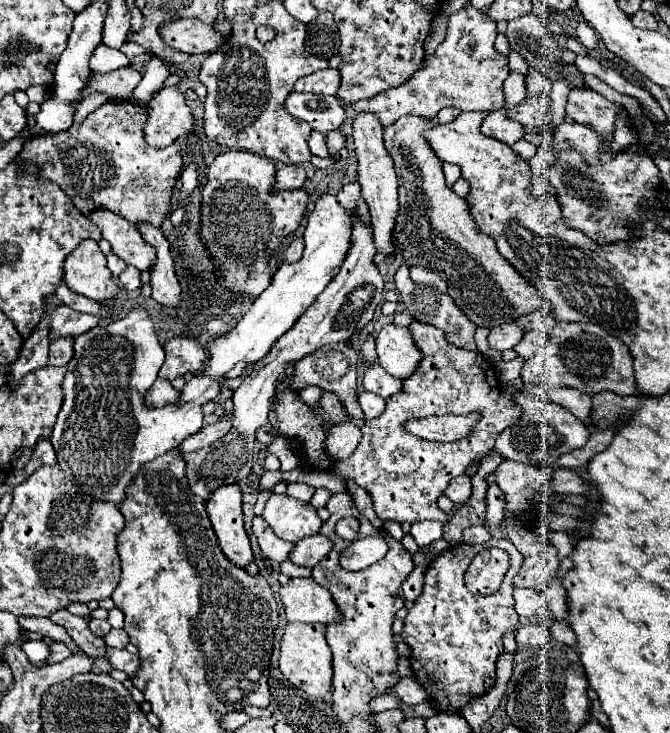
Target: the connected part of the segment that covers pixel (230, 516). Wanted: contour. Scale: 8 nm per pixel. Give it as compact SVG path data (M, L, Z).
M240 485L216 487L206 503L206 511L224 555L238 567L246 567L252 561L252 551L244 529Z

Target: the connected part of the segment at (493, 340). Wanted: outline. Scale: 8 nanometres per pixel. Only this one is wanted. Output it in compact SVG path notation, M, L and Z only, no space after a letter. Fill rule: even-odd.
M504 323L500 327L494 327L488 335L488 345L496 351L504 351L504 349L512 349L522 337L522 329L514 323Z

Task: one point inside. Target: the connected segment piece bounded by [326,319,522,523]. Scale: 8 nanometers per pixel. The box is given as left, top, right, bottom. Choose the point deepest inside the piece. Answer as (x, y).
(404, 474)

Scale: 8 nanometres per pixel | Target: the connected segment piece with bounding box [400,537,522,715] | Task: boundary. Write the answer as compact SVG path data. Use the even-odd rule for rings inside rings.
M492 537L484 545L460 543L448 547L444 553L436 555L428 565L424 573L422 593L408 609L400 637L410 647L410 667L414 679L424 687L424 691L430 697L428 701L440 713L460 713L464 705L486 695L494 687L494 665L502 651L502 635L514 629L514 625L518 623L512 599L512 579L516 577L520 567L520 551L504 537ZM490 547L508 551L510 569L496 593L486 597L474 595L464 585L464 573L474 555Z

